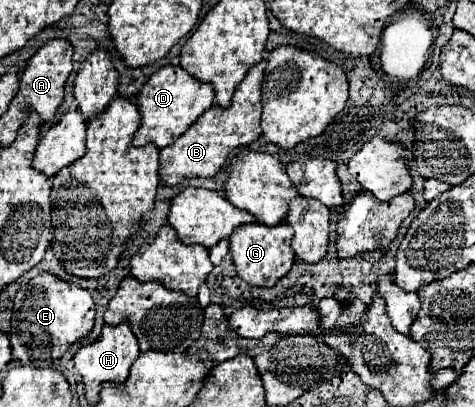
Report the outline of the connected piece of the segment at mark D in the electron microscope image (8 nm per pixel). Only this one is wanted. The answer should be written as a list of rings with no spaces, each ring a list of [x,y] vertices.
[[[181,66],[159,68],[137,94],[137,106],[141,110],[141,126],[133,136],[133,146],[155,144],[159,150],[173,144],[193,122],[199,120],[215,102],[213,86],[201,84],[191,78]]]

